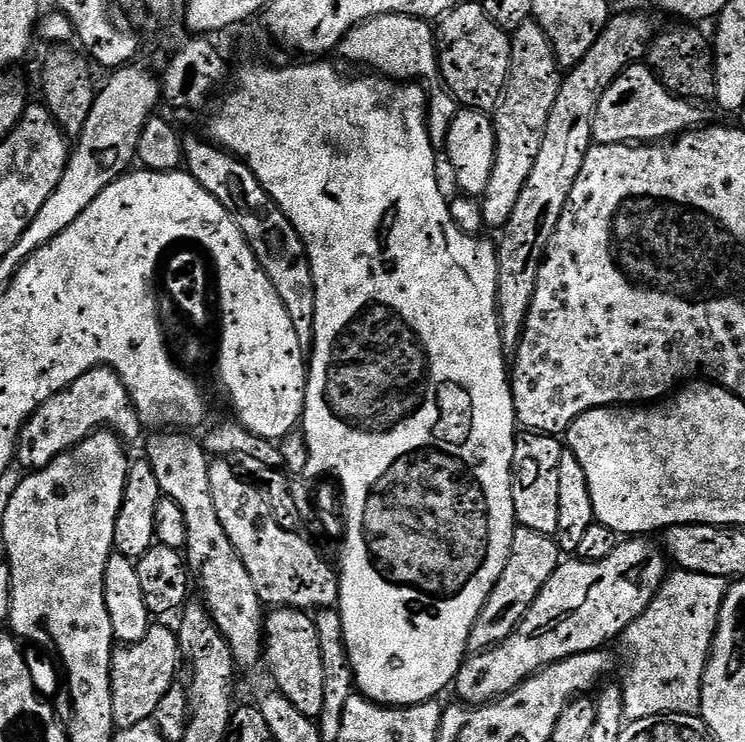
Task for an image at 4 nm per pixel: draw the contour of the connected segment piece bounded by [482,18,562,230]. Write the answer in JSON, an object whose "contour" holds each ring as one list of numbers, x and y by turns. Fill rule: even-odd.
{"contour":[[535,18,522,22,522,26,511,32,510,39,512,61,508,85,504,88,504,96,494,113,494,170,482,197,485,225,489,229,496,228,495,230,503,229,504,224,510,222,510,214,514,214,518,194,522,194,526,178,530,178,530,170,534,170,534,158,538,158,542,137,546,134,546,122,550,122,550,109,558,99,562,79,562,69,554,54,554,46,550,38,546,38,546,30,542,30]]}

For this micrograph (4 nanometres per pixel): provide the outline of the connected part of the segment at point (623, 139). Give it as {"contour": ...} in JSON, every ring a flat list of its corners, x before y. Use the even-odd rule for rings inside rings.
{"contour":[[637,62,621,74,602,94,594,118,592,139,597,144,651,144,668,142,673,138,691,132,705,123,703,107,691,100,675,96,653,74,647,63]]}

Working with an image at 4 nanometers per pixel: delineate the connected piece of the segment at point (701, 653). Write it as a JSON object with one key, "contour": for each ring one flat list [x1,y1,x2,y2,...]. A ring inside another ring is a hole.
{"contour":[[673,571,665,579,664,585,658,590,648,609,623,632,622,641,624,640,625,646,628,647,628,656,632,659,628,677,622,680,625,721,666,714,699,713,704,668,708,665,708,653,712,650,712,639,716,633,720,607,725,594,728,593,728,585,729,581,722,576]]}

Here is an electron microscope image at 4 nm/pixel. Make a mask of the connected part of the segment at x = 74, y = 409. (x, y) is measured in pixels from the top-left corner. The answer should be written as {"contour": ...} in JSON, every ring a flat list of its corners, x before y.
{"contour":[[91,368,68,388,63,388,24,423,20,431,18,464,24,470,50,466,62,453,81,444,91,432,111,430,125,442,136,440,142,431,140,415,128,393,124,380,113,368]]}

